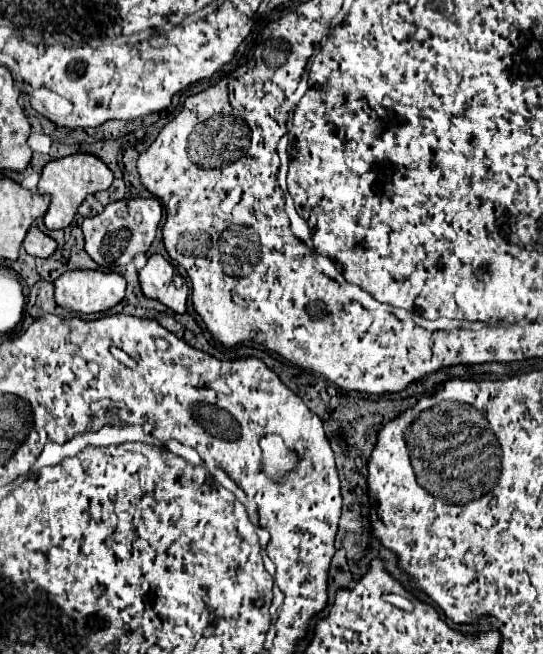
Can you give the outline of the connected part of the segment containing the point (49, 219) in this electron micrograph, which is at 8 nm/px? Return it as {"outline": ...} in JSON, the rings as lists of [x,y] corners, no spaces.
{"outline":[[[74,154],[74,156],[66,156],[60,160],[48,162],[42,168],[42,176],[40,176],[40,182],[36,188],[38,194],[50,194],[50,198],[52,198],[50,208],[44,216],[44,226],[48,230],[66,228],[72,222],[72,218],[74,218],[78,206],[84,202],[84,198],[90,194],[96,194],[100,190],[108,190],[112,180],[114,180],[114,176],[108,170],[108,166],[92,154]]]}

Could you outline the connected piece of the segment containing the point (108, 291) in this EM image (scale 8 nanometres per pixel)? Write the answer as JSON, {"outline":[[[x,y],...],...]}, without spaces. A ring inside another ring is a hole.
{"outline":[[[74,270],[54,280],[54,288],[56,288],[54,298],[60,308],[66,308],[78,314],[94,314],[94,312],[106,312],[124,300],[126,280],[118,272],[104,274],[100,270]]]}

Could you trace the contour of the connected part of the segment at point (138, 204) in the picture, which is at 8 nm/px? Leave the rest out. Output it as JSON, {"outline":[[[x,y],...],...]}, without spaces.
{"outline":[[[130,198],[110,202],[100,214],[84,220],[84,250],[102,270],[114,270],[118,266],[124,266],[132,262],[138,252],[148,252],[154,242],[160,218],[162,206],[156,198]]]}

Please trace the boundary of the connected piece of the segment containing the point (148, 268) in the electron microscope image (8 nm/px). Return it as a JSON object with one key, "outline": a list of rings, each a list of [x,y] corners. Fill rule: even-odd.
{"outline":[[[154,254],[148,258],[148,264],[138,272],[140,288],[146,298],[158,300],[170,310],[184,314],[186,312],[186,298],[188,298],[188,288],[174,288],[172,282],[174,276],[174,266],[162,258],[160,254]]]}

